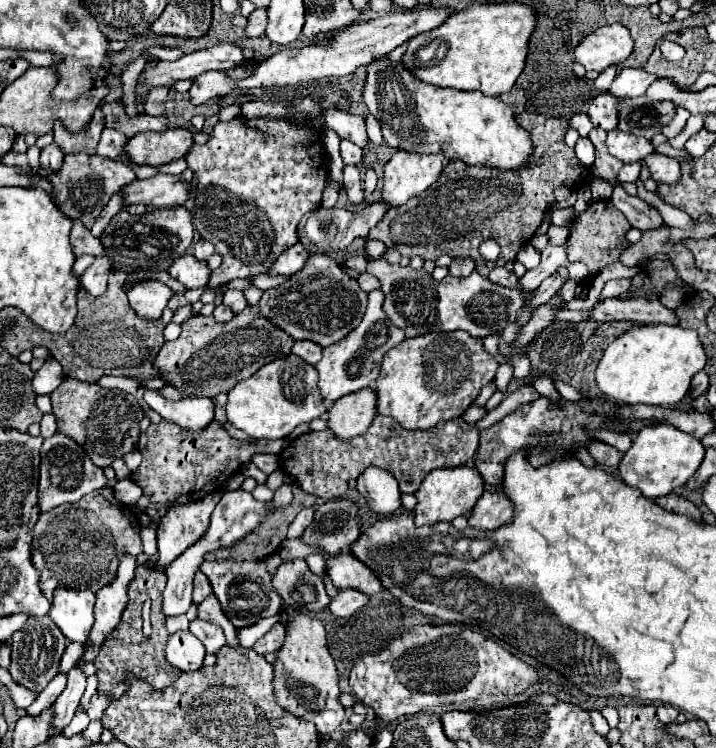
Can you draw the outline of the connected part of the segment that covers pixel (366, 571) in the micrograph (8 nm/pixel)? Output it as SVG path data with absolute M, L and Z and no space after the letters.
M346 552L328 558L328 576L332 578L332 582L338 590L352 588L352 590L364 592L368 596L382 592L382 584L374 576L374 572Z

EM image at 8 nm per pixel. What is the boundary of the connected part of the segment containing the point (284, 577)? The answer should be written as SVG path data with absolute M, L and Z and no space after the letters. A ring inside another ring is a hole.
M304 560L282 562L274 574L274 588L296 612L322 612L330 604L320 576L312 574Z

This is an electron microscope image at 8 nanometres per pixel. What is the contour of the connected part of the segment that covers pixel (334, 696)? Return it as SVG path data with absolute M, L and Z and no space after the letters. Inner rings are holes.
M300 614L286 626L286 644L278 650L274 672L274 692L282 708L312 722L318 732L334 732L342 724L346 710L338 700L338 672L326 648L326 632L320 620Z

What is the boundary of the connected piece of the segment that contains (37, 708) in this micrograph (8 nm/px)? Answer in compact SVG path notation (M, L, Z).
M58 674L34 700L34 704L26 710L30 716L38 716L42 710L50 708L54 704L54 700L60 696L60 692L66 688L66 674Z

